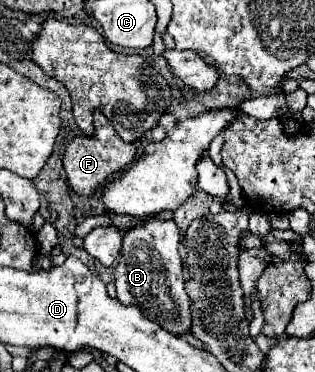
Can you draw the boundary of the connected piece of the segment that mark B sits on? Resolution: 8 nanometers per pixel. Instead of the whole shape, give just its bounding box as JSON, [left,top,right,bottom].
[115,218,191,334]

